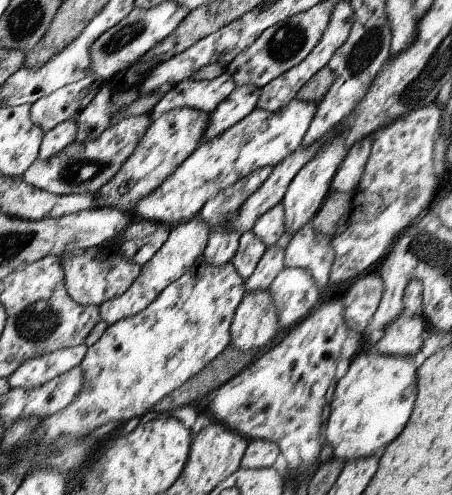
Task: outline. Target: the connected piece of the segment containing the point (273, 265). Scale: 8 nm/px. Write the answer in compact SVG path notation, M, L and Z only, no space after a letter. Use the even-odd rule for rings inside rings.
M276 245L267 247L252 276L245 281L245 292L268 289L280 271L285 269L284 259L285 249Z

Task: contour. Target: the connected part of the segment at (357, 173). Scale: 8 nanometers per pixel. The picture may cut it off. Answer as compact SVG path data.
M368 136L355 142L342 161L331 182L332 191L348 192L357 187L363 170L365 169L373 138Z

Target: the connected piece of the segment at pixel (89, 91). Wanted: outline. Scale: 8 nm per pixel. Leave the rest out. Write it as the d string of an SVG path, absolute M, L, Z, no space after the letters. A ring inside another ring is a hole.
M92 74L39 98L31 106L31 121L46 134L65 120L77 119L82 110L92 102L102 82L104 79Z

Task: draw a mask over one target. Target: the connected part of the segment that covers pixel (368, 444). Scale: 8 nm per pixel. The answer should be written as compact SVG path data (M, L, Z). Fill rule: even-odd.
M373 348L360 349L351 359L348 371L337 383L330 415L323 426L322 441L333 448L333 456L342 462L382 452L404 430L417 397L417 370L414 357L380 354Z

